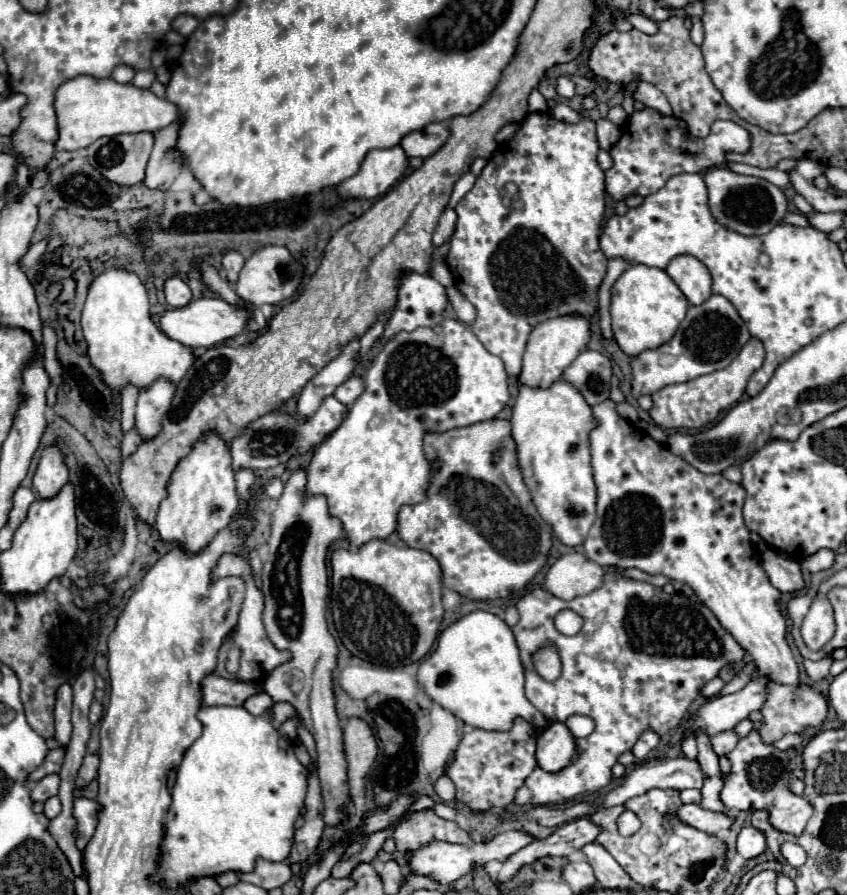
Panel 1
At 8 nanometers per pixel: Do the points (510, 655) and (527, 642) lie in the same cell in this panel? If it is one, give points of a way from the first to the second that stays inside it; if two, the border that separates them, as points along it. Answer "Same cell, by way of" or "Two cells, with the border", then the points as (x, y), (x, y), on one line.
Two cells, with the border (511, 627), (516, 644), (520, 649), (522, 664), (525, 668), (526, 698), (550, 722)

